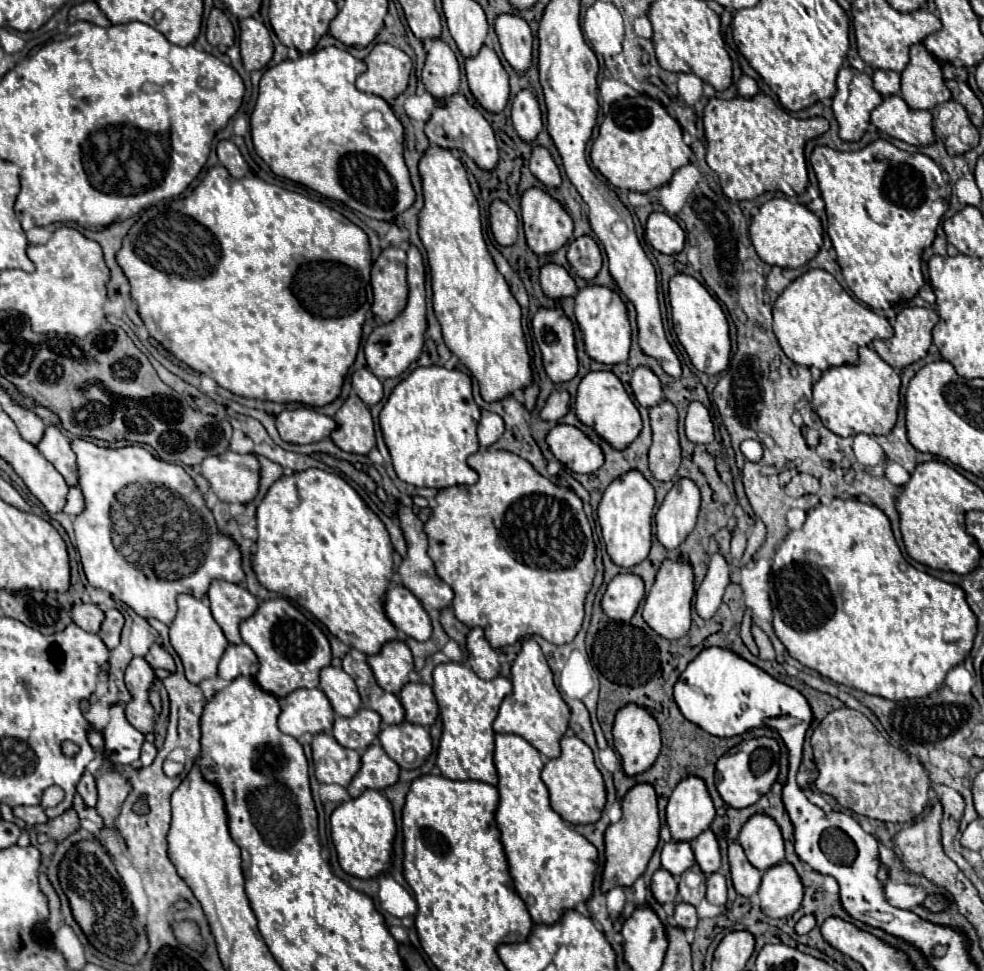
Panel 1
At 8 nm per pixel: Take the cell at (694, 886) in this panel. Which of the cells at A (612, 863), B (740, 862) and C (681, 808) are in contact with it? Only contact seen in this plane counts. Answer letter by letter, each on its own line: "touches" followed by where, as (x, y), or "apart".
A: apart
B: apart
C: apart

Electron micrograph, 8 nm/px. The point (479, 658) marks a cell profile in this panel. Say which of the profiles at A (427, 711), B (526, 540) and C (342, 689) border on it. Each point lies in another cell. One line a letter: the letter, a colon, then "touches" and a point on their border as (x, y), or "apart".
A: apart
B: touches (485, 637)
C: apart

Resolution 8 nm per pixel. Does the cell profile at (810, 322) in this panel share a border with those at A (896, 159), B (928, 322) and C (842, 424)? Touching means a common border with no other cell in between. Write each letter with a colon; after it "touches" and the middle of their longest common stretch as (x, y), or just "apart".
A: touches (859, 300)
B: touches (884, 339)
C: touches (849, 364)

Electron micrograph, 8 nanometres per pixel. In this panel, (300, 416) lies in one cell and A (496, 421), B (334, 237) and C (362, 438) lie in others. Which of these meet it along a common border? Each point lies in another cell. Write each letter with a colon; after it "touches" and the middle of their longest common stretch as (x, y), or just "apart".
A: apart
B: touches (308, 406)
C: touches (335, 427)

